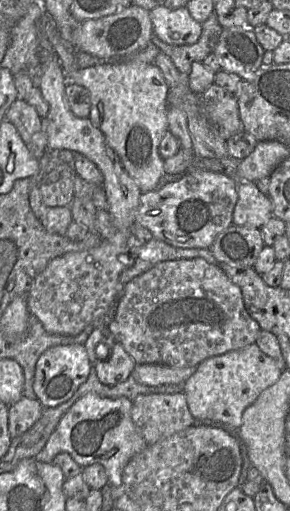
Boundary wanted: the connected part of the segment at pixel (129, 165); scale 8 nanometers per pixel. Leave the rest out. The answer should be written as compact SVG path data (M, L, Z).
M125 62L118 65L92 66L66 73L67 83L85 87L90 93L91 112L89 119L104 135L108 145L118 155L123 167L142 192L157 188L164 175L164 160L159 154L159 145L169 131L167 121L168 85L161 70L155 64Z

